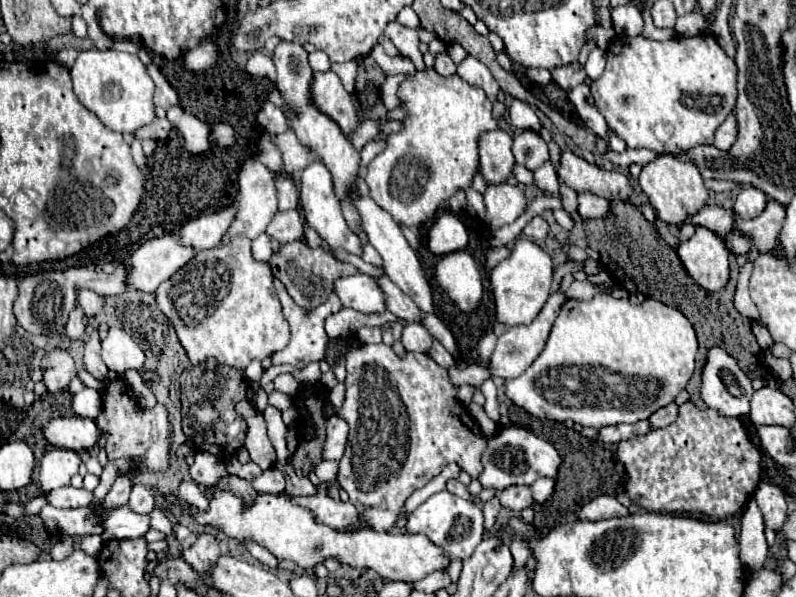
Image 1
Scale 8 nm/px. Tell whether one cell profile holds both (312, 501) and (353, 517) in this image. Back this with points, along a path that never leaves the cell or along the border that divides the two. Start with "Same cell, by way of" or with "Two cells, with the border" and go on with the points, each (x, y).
Same cell, by way of (317, 501)

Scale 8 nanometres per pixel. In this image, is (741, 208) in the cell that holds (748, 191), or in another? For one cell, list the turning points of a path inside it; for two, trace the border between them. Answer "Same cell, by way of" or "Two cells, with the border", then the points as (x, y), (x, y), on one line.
Same cell, by way of (743, 200)

